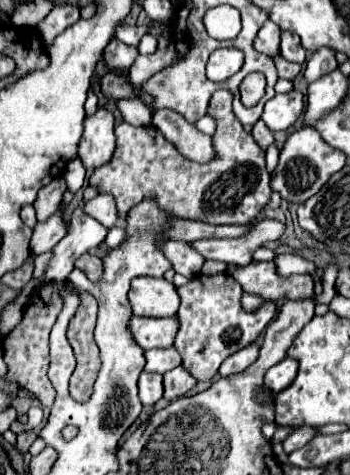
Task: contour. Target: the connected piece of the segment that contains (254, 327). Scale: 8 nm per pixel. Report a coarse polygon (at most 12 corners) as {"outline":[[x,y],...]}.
{"outline":[[227,273],[177,289],[175,349],[197,381],[247,347],[275,303],[247,313]]}

